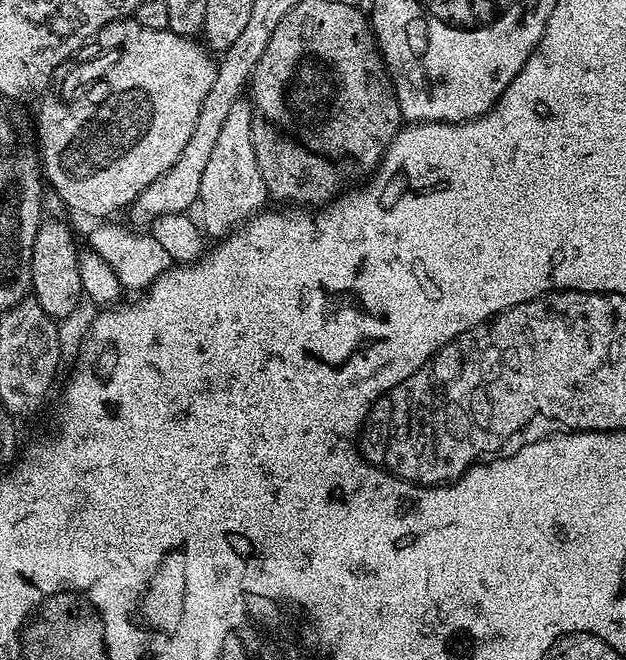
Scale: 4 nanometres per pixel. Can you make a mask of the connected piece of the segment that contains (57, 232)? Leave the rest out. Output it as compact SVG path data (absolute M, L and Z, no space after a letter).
M48 218L41 223L38 234L34 238L34 250L32 251L32 290L31 295L46 310L46 314L57 322L64 322L67 316L72 316L79 306L80 300L85 299L82 286L82 274L78 270L81 249L76 248L76 236L60 221L60 218Z

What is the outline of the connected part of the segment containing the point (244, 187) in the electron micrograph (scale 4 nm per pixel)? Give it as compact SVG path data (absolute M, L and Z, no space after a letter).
M244 96L236 99L230 106L221 133L218 134L213 153L206 162L205 173L202 174L199 186L197 205L198 209L200 208L198 218L201 229L209 237L227 236L266 205L267 188L263 182L254 146L256 139L252 132L254 121L255 111L252 102Z

